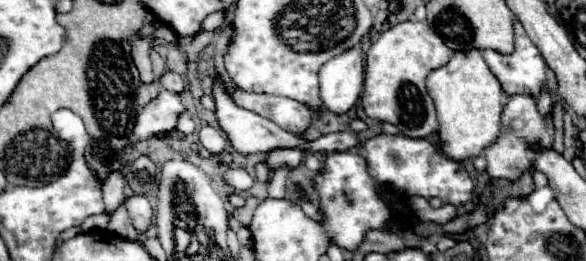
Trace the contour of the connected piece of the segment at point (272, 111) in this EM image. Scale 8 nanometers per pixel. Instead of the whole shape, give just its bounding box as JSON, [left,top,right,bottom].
[230,88,312,134]

